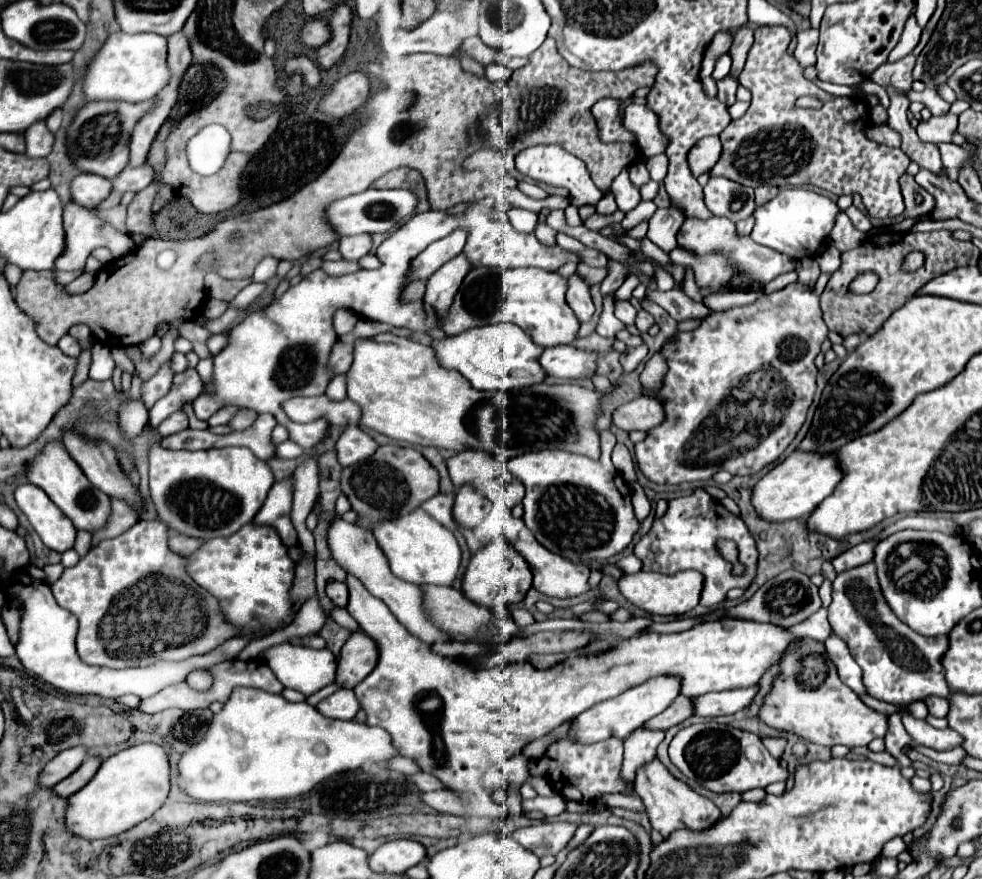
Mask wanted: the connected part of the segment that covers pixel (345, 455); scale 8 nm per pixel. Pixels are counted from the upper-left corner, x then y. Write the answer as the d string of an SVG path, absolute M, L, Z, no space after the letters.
M347 426L347 430L337 440L337 456L341 466L353 466L375 454L379 444L365 434L359 426Z

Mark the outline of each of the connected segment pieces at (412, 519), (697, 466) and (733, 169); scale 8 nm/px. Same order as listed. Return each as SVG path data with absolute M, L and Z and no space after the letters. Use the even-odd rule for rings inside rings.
M417 508L413 514L405 514L405 518L397 518L393 522L383 522L373 528L375 540L385 552L391 572L411 584L435 584L435 586L451 586L457 578L461 564L461 548L453 536L453 532L425 514L423 508Z
M793 282L773 294L763 294L761 298L757 298L757 302L749 306L735 306L725 312L709 314L695 330L679 332L673 344L663 346L669 370L665 374L663 388L655 398L665 408L665 420L659 426L651 428L649 436L643 442L635 444L635 460L639 470L651 482L679 484L711 480L711 476L719 470L727 470L735 476L747 476L775 462L797 436L813 402L813 394L817 388L815 358L821 350L823 340L827 338L827 332L829 330L823 322L823 312L819 308L819 296L813 292L813 286L801 282ZM759 368L763 370L765 378L769 374L773 388L767 390L763 386L761 416L757 416L757 422L745 424L745 418L739 416L741 412L735 406L733 390L739 388L747 380L747 376L757 372Z
M761 26L755 32L755 44L749 50L749 58L745 64L745 70L741 72L739 84L751 90L751 106L739 120L731 120L731 124L721 132L721 144L723 152L719 162L713 166L709 176L723 176L737 184L757 188L761 184L765 186L803 186L813 184L827 192L833 192L837 196L843 194L859 194L863 198L863 204L873 218L895 218L899 216L903 206L903 196L899 190L899 176L905 172L905 164L909 164L909 158L901 154L899 148L881 146L865 136L865 126L871 126L869 122L869 108L859 98L837 98L823 90L819 90L815 84L805 80L801 68L797 66L797 60L787 52L787 46L791 42L791 34L785 26ZM801 96L815 96L823 102L819 110L803 110L795 108L795 100Z

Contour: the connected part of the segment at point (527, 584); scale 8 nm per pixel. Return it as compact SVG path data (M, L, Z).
M499 536L489 546L483 546L477 554L473 554L463 576L463 594L473 602L481 602L481 606L493 606L493 610L497 610L523 600L531 588L531 578L527 560L509 544L505 536Z

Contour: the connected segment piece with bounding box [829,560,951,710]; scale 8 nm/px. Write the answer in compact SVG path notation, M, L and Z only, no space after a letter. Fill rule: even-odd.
M873 560L837 574L833 582L833 602L829 606L829 624L851 648L851 654L863 670L863 686L869 696L895 704L901 710L929 696L949 698L951 690L945 682L945 668L941 666L941 658L949 648L949 636L925 638L903 624L881 592Z

